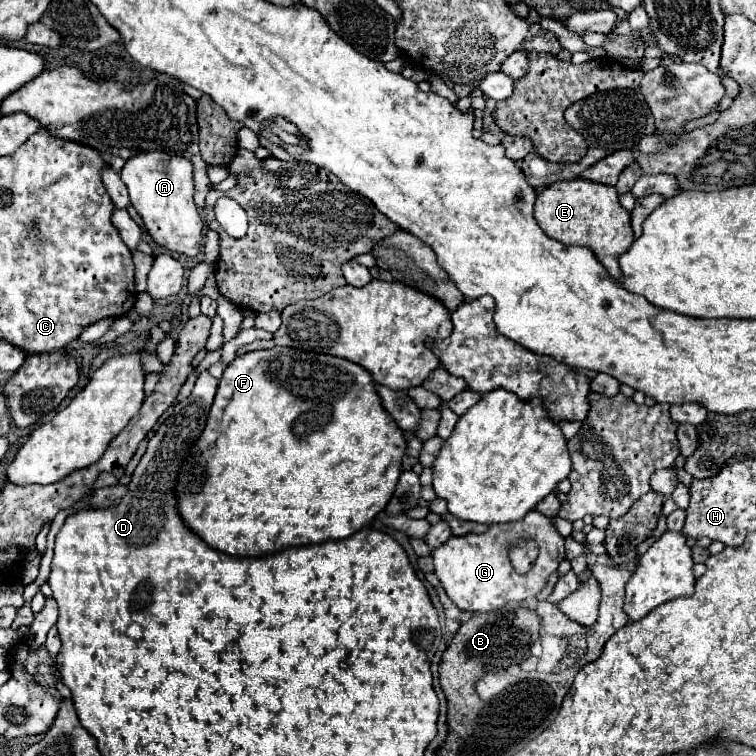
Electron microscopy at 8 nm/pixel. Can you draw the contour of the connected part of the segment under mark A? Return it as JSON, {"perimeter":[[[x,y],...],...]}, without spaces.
{"perimeter":[[[139,153],[131,157],[121,179],[129,189],[131,205],[143,219],[151,239],[171,253],[197,257],[203,249],[203,219],[193,203],[193,171],[189,161],[169,153]]]}

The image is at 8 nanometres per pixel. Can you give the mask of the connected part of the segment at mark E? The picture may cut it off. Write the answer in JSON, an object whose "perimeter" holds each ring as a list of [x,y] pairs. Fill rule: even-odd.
{"perimeter":[[[583,179],[557,181],[549,189],[541,189],[535,201],[535,219],[547,237],[561,241],[563,245],[583,245],[589,247],[599,263],[605,267],[611,279],[621,279],[619,255],[623,255],[635,241],[629,211],[619,205],[619,195],[615,187],[589,183]]]}

